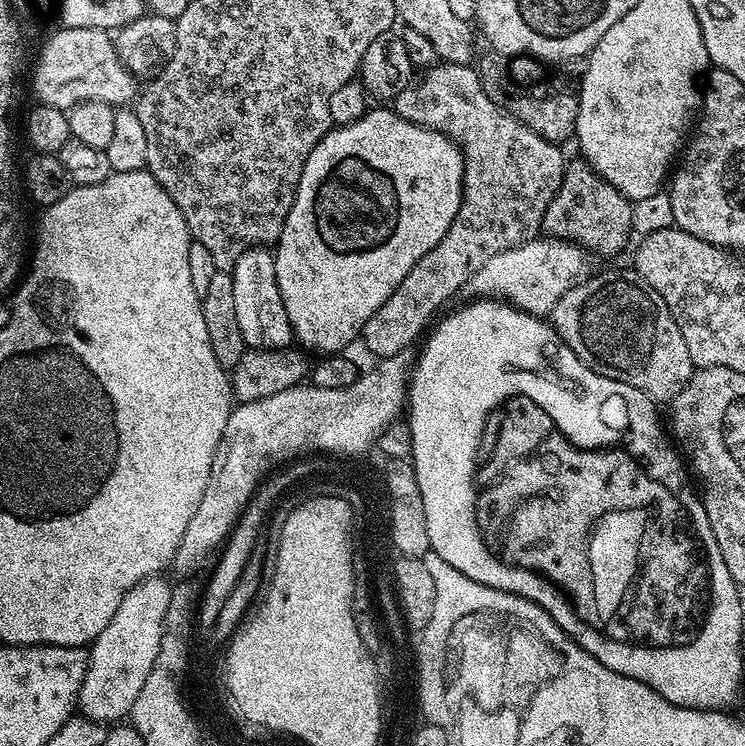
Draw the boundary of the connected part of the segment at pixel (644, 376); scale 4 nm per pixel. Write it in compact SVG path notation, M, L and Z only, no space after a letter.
M634 270L628 272L600 272L589 275L580 281L554 306L550 313L553 329L574 350L574 354L590 370L599 376L622 382L626 386L634 386L642 390L654 402L671 402L688 385L694 371L690 358L690 350L686 350L686 338L682 338L682 330L678 330L678 322L670 314L666 302L647 284Z

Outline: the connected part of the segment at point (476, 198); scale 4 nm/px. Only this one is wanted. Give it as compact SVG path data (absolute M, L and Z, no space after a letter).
M440 62L421 76L424 77L421 80L419 77L409 84L406 90L402 90L402 94L396 96L394 110L402 118L421 124L423 128L443 132L449 140L454 141L464 156L465 190L460 199L458 214L454 214L454 222L450 222L450 230L446 230L442 242L438 242L434 250L422 254L410 274L402 278L394 294L390 294L390 298L386 298L386 302L382 302L382 306L378 306L374 314L370 314L362 333L362 344L364 340L365 346L376 358L400 356L416 339L419 341L433 323L434 317L441 311L439 308L459 288L463 289L468 279L478 270L482 270L482 266L486 266L486 262L490 262L494 254L502 254L502 250L510 250L525 244L527 240L537 239L544 227L546 206L550 206L558 186L562 186L564 181L566 156L560 153L563 152L561 145L551 144L546 138L534 134L534 130L518 122L518 118L506 114L506 110L490 102L490 94L486 94L479 71L475 67Z

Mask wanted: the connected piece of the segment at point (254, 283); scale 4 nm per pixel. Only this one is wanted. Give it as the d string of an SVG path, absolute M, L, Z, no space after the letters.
M257 246L246 250L238 258L231 270L234 282L234 311L238 314L238 330L242 330L242 338L249 349L278 348L285 349L293 343L292 327L286 314L286 306L282 302L282 294L276 281L276 257L267 247Z

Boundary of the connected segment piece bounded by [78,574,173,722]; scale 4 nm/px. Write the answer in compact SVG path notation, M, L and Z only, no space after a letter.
M157 574L143 580L138 586L134 586L122 598L122 606L118 606L118 614L110 618L110 626L98 634L98 638L90 645L88 657L88 669L84 680L80 684L80 698L78 708L87 719L97 722L120 722L129 715L134 706L134 698L142 690L146 678L154 666L154 658L158 658L158 650L164 633L164 619L170 606L173 585L164 581L163 575Z

